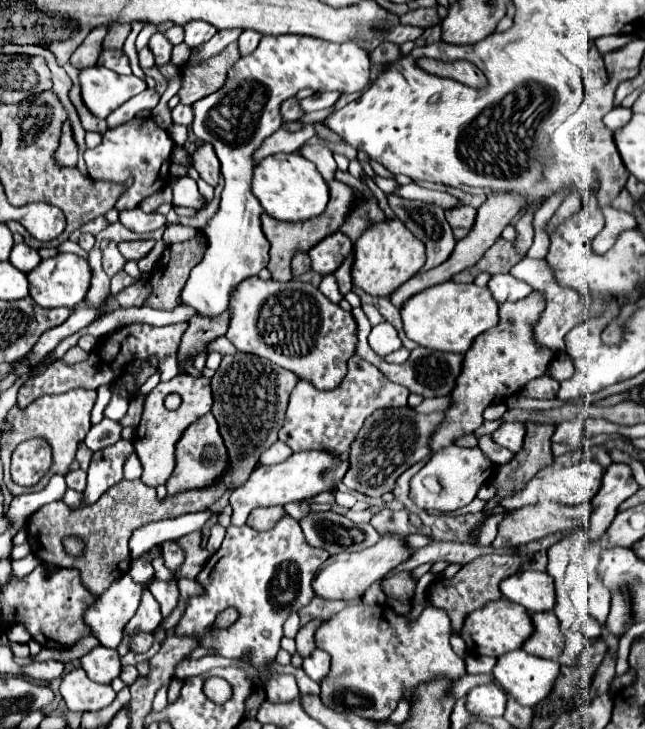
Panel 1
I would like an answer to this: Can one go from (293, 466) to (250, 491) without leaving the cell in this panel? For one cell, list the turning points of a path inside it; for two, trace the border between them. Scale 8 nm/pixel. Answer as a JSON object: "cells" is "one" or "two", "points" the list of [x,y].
{"cells":"one","points":[[275,484]]}

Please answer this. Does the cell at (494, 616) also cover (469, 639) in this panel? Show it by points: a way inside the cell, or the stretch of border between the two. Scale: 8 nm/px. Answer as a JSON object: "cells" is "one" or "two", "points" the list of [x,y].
{"cells":"one","points":[[475,629]]}

